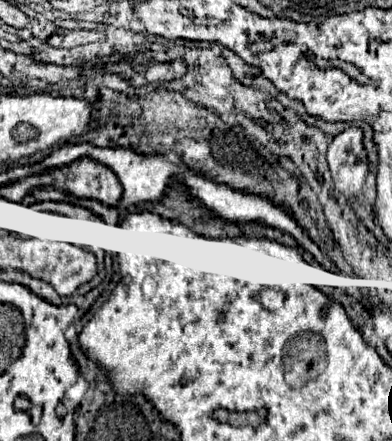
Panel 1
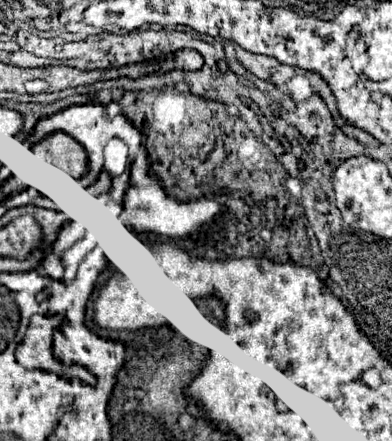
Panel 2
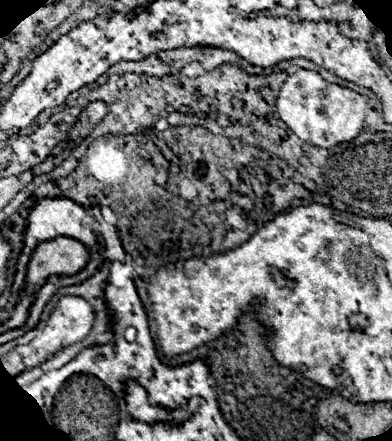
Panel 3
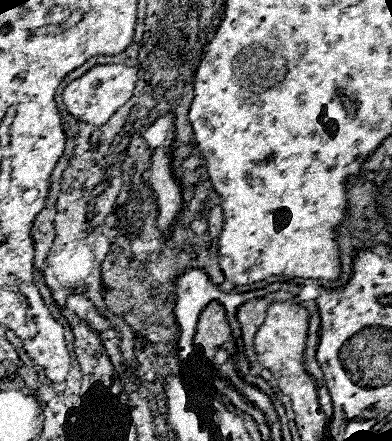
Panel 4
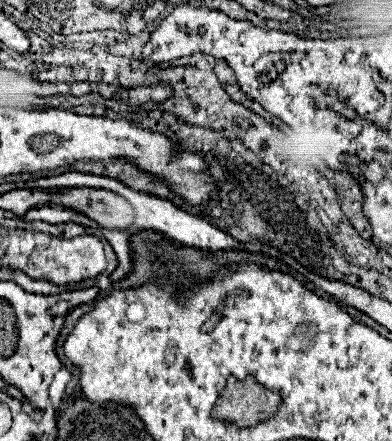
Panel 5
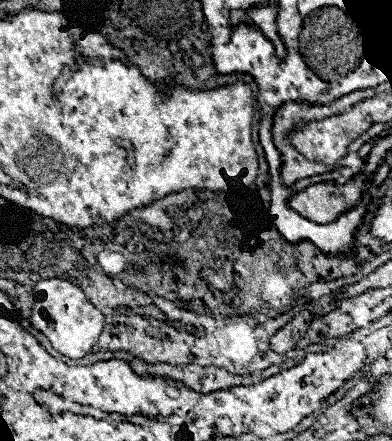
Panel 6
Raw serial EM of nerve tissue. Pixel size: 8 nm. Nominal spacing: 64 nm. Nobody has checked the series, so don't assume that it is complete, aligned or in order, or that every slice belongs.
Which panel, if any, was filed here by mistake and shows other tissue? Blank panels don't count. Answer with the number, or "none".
none

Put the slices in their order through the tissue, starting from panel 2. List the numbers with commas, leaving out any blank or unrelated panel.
2, 3, 6, 4, 1, 5

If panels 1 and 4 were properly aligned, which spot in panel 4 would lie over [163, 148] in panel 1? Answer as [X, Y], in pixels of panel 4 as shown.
[160, 277]

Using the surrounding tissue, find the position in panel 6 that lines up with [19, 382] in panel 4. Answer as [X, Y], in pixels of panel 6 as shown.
[361, 394]

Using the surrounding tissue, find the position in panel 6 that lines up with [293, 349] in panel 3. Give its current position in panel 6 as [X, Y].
[119, 80]

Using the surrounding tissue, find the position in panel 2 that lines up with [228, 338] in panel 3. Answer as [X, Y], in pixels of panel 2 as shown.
[146, 346]

